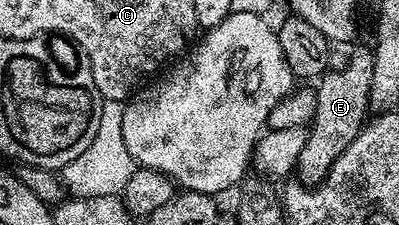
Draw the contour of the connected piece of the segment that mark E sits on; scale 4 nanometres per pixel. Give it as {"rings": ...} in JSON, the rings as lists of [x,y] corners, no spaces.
{"rings":[[[370,47],[350,49],[351,57],[344,68],[328,70],[318,77],[315,97],[317,110],[309,125],[307,141],[295,163],[295,172],[300,184],[314,186],[329,174],[333,162],[341,158],[341,150],[349,147],[349,142],[357,138],[369,119],[371,108],[371,87],[373,86],[373,62],[375,53]]]}

